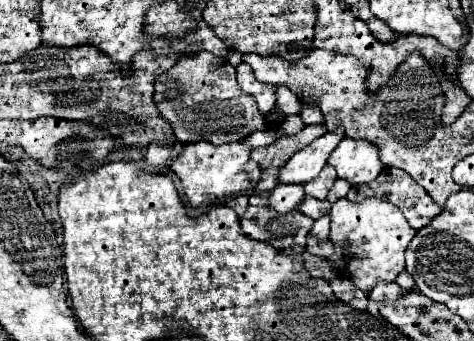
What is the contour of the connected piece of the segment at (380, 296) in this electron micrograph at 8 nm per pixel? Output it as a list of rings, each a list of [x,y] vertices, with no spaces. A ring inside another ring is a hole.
[[[390,282],[390,284],[378,284],[378,286],[368,294],[368,298],[374,300],[374,302],[396,302],[400,296],[404,296],[404,294],[408,294],[408,292],[412,292],[412,290],[404,290],[404,288],[400,288],[398,284]]]

